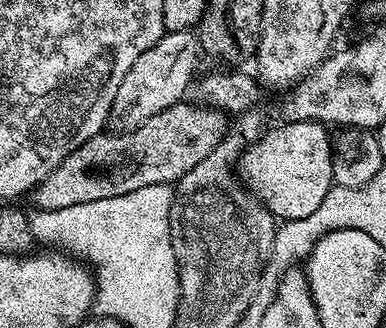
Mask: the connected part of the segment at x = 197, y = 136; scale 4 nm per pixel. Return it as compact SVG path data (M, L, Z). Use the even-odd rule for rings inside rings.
M178 103L167 107L167 111L159 111L159 115L151 115L147 123L139 123L139 127L124 131L102 131L97 136L87 139L59 167L52 169L31 191L34 210L59 211L59 207L75 207L75 203L91 203L95 199L111 199L115 195L127 195L127 191L139 191L139 187L152 185L172 186L191 167L203 163L215 147L225 138L231 128L230 118L219 109L211 109L200 103L185 105Z

